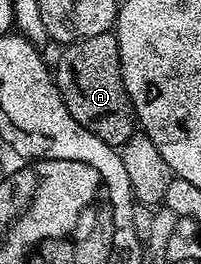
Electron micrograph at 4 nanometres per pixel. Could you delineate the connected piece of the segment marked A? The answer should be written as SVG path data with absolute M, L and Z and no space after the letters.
M113 32L92 35L88 39L69 42L66 49L58 57L58 69L53 70L54 83L58 86L60 95L64 99L64 107L92 135L96 135L105 145L121 147L126 140L136 132L136 118L134 116L134 104L124 87L124 75L120 67L120 47L117 36Z

